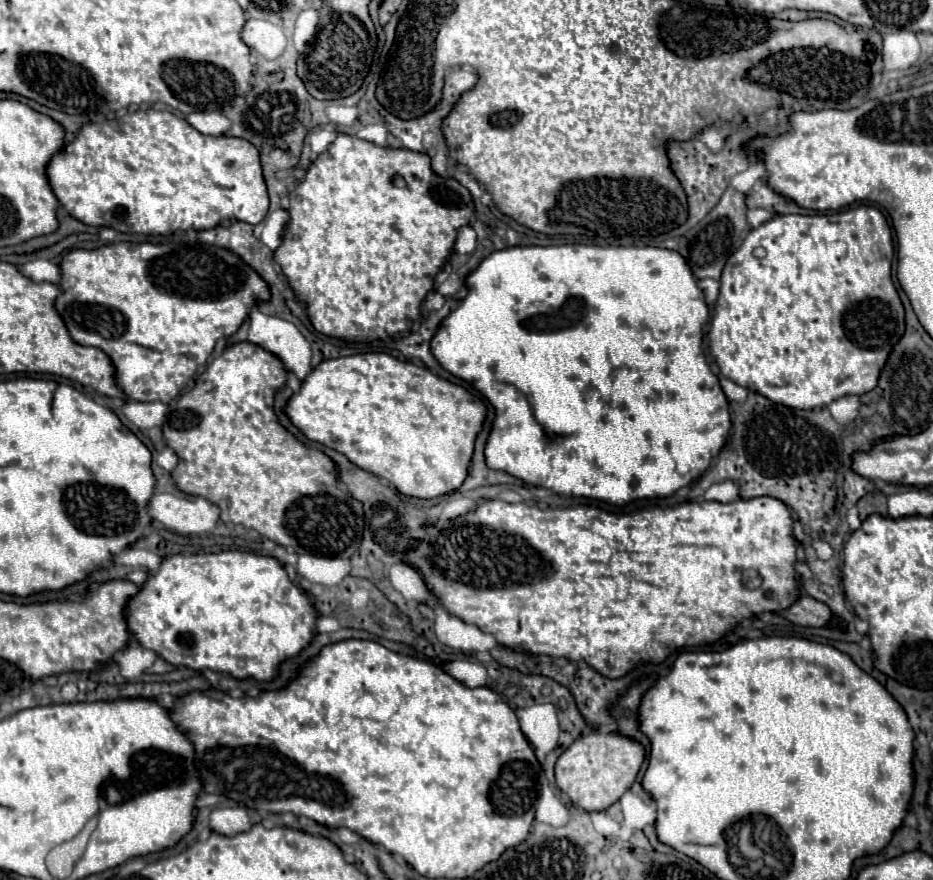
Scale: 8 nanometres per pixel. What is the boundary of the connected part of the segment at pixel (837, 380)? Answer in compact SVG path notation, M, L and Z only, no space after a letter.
M857 205L857 207L845 209L845 211L837 211L837 213L777 215L773 219L769 219L767 223L759 225L757 229L751 229L751 233L745 237L743 245L727 259L727 265L723 267L719 299L715 303L715 315L711 319L711 329L707 333L709 351L715 359L715 363L719 365L721 375L735 381L737 385L741 385L745 389L761 393L767 399L787 405L787 407L793 407L793 409L825 407L839 397L863 395L863 393L875 389L881 367L885 365L885 359L887 359L891 347L895 345L895 341L899 341L899 337L905 331L903 305L901 305L897 289L891 281L891 259L893 259L891 229L889 229L883 213L871 205Z

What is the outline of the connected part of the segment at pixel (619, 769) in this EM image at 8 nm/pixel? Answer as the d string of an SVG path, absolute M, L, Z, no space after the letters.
M591 731L589 735L579 737L569 749L561 753L555 763L555 781L575 807L587 813L605 811L633 785L643 759L645 749L637 741L627 739L619 733L599 735L599 731Z

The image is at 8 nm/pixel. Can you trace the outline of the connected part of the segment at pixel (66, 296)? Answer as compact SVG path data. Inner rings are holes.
M113 243L99 249L73 249L59 263L63 293L55 299L75 343L101 349L113 363L119 389L133 401L171 403L187 381L207 363L217 339L233 335L247 319L251 305L269 299L267 283L237 255L219 247Z

